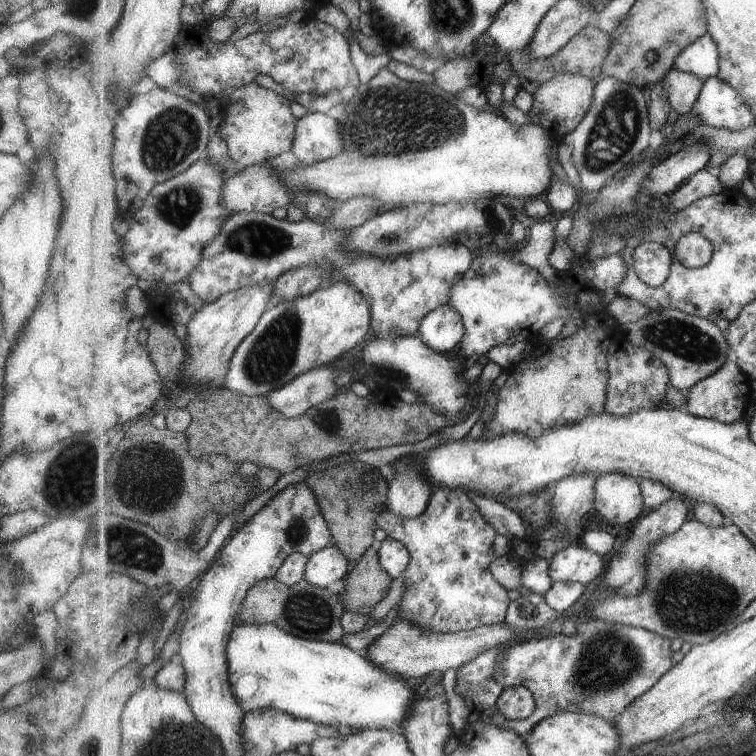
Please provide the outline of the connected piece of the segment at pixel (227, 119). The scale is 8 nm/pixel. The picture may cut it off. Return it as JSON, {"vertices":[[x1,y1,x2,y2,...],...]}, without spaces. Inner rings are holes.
{"vertices":[[255,82,234,93,205,93,204,97,208,104,206,116,211,120,209,131,211,134,220,133,225,138,228,153,236,162,237,171,259,163,269,163,272,158,293,150,299,119,295,118,291,110,291,99,262,88]]}

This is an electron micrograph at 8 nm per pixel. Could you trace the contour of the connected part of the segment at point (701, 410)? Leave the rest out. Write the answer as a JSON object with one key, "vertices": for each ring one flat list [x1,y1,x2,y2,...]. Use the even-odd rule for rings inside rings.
{"vertices":[[729,358,715,374,692,386,687,392,688,404,683,410,696,417,717,419,724,423,732,423,741,419,747,420,746,412,753,404,751,381,750,376]]}

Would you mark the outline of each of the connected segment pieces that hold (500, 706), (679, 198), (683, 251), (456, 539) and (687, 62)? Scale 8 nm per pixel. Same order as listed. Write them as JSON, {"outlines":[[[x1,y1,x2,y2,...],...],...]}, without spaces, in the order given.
{"outlines":[[[525,686,509,687,497,699,494,711,499,712,505,719,519,720,529,718,537,708,536,698]],[[703,169,678,188,668,206,675,207,676,212,682,212,699,198,721,194,725,189,723,182,715,174]],[[687,233,677,243,673,259,682,262,686,267,702,267,711,262,714,248,705,234]],[[439,485,423,514,407,518,385,507,376,522,389,538,401,541,410,552,410,565,404,572,408,589,399,604,404,617,436,633,506,622,511,604,507,587,485,570,495,560,493,540,498,532,463,489]],[[704,34,679,54,674,68,694,74,705,81,718,76,719,59,720,52,715,39,709,34]]]}

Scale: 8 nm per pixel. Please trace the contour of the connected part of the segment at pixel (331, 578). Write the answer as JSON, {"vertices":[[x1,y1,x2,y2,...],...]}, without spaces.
{"vertices":[[335,544,310,556,305,579,322,589,337,588,350,573,350,560]]}

